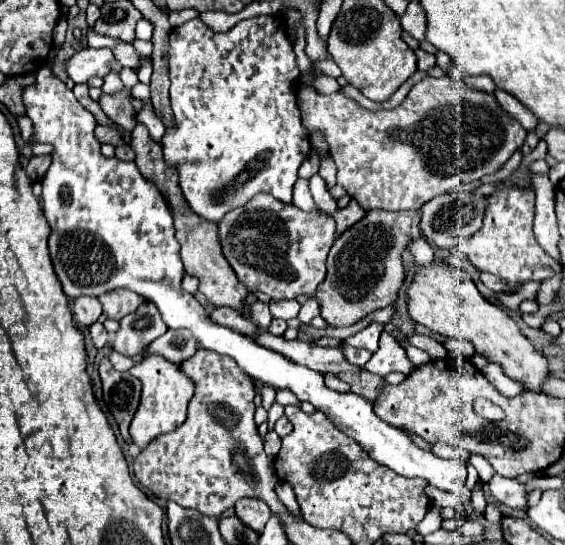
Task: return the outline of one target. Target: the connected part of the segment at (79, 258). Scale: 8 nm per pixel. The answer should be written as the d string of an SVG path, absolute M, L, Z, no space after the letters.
M43 66L35 74L35 82L25 86L21 98L27 118L33 122L33 142L53 146L51 166L41 182L41 200L43 214L51 226L51 262L69 298L101 296L119 288L131 290L155 302L167 328L189 330L197 342L201 342L201 348L233 358L249 378L267 382L275 390L291 390L299 400L311 402L317 410L325 412L341 432L359 442L379 464L407 478L423 478L445 492L457 492L465 486L465 462L443 460L417 448L401 430L381 422L373 412L373 404L363 396L353 392L337 394L325 386L323 374L307 366L297 366L283 354L259 346L251 336L217 326L207 310L181 288L185 270L179 258L179 242L175 238L169 206L163 194L157 192L155 182L149 182L149 178L137 170L135 162L101 154L101 142L97 142L93 134L97 126L95 116L77 102L73 92L49 66Z

